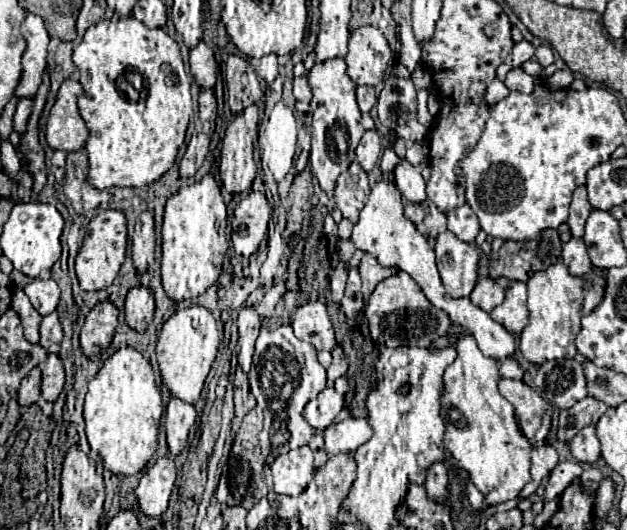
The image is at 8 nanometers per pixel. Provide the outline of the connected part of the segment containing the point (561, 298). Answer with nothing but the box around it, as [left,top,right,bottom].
[520,262,606,364]

